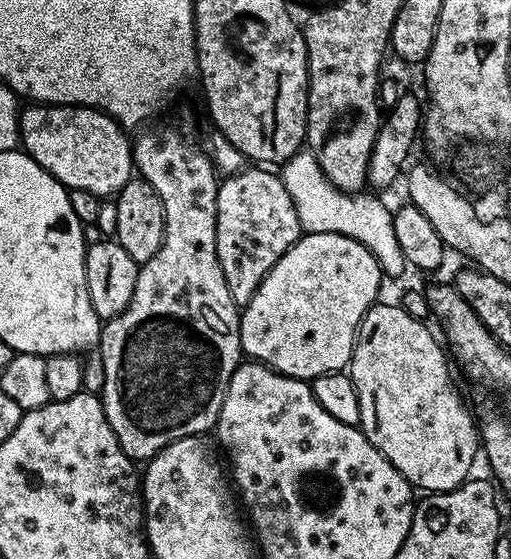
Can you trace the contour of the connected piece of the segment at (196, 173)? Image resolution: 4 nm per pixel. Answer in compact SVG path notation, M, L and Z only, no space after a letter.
M187 114L181 115L176 122L171 122L168 126L159 126L156 130L146 130L142 131L144 134L139 139L137 137L134 139L133 166L138 177L146 180L155 189L157 196L161 196L161 204L165 212L163 243L161 248L157 248L157 256L153 256L153 260L140 265L137 284L133 288L133 300L129 300L125 312L106 319L102 323L97 347L97 357L103 361L103 388L101 391L103 411L108 424L113 428L113 432L121 444L121 448L133 460L140 460L139 458L150 460L157 452L161 452L161 448L165 448L185 436L206 435L214 427L215 421L219 419L221 404L225 400L225 392L229 388L229 380L241 364L241 355L243 354L239 339L241 310L236 306L233 296L229 296L229 284L225 284L225 272L221 272L221 260L217 260L215 225L217 224L217 196L219 195L220 179L217 177L215 163L210 153L206 149L202 150L195 143L195 126Z

